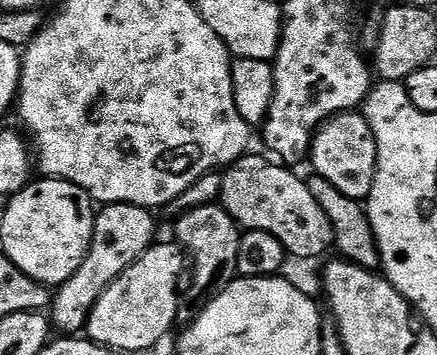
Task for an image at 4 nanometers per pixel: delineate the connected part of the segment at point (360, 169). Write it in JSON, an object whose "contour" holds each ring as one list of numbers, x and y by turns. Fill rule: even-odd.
{"contour":[[359,111,343,112,328,120,325,129,331,133,320,132,313,145,314,172,333,183,341,195,365,199,371,193,377,171,377,143,366,117]]}

